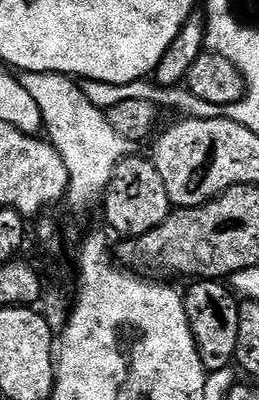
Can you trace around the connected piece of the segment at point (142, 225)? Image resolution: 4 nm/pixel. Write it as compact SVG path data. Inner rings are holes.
M128 155L116 165L107 191L101 198L101 206L103 205L103 213L107 216L108 223L123 239L140 237L153 231L153 227L161 227L161 223L165 223L173 208L169 191L165 191L165 182L161 180L154 161L146 156L135 156Z

